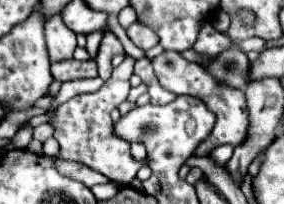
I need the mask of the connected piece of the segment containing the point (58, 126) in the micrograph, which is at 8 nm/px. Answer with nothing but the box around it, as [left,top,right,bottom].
[51,55,147,183]

